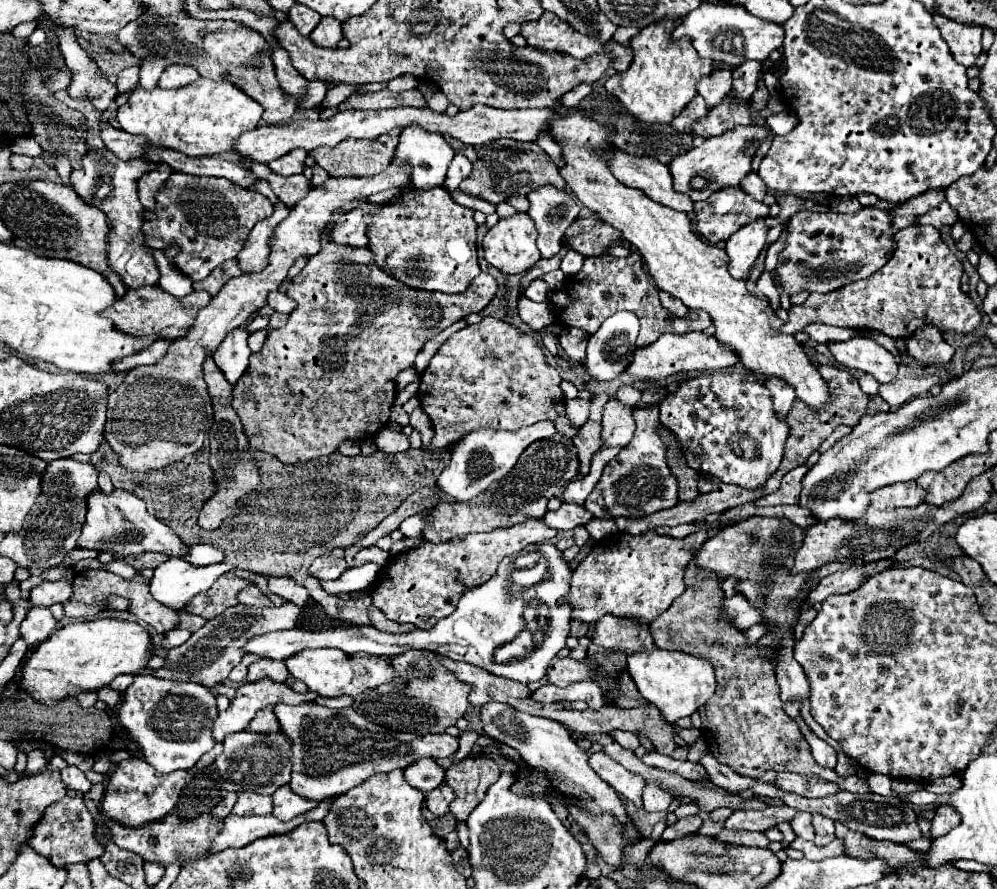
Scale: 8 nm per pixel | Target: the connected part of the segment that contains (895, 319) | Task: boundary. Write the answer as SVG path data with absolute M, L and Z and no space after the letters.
M931 225L907 227L895 237L895 243L895 257L891 257L891 261L869 279L845 285L835 293L811 293L805 303L793 305L789 309L789 323L783 325L783 331L795 335L809 323L825 323L851 329L875 329L893 339L907 339L927 325L959 333L969 333L979 327L979 309L959 289L963 265L943 243L941 233Z

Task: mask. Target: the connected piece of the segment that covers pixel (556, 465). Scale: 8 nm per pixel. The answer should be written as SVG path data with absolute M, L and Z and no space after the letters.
M543 439L529 445L517 465L509 471L503 481L495 481L483 495L467 503L437 503L427 513L427 525L423 529L423 539L429 543L443 543L451 539L465 539L471 533L493 531L497 527L513 527L531 517L543 517L547 513L547 501L561 493L561 489L577 477L579 461L575 445L571 439Z

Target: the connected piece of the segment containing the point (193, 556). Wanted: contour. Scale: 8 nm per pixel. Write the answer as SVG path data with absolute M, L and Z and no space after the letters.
M193 545L189 547L187 561L193 565L213 565L221 563L225 559L225 553L221 549L215 549L213 545Z

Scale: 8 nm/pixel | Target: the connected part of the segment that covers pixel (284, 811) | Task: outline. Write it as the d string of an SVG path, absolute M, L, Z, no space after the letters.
M289 785L279 787L273 795L273 815L281 821L291 821L297 815L303 815L303 813L315 809L317 805L319 805L317 801L307 801L307 799L299 797L297 793L293 793L289 789Z

